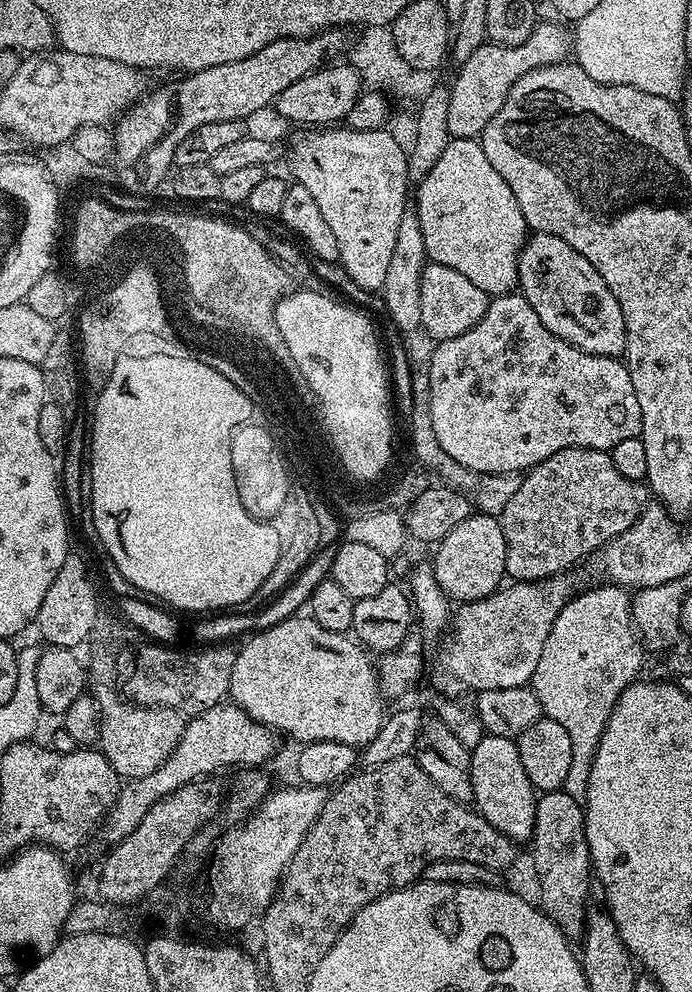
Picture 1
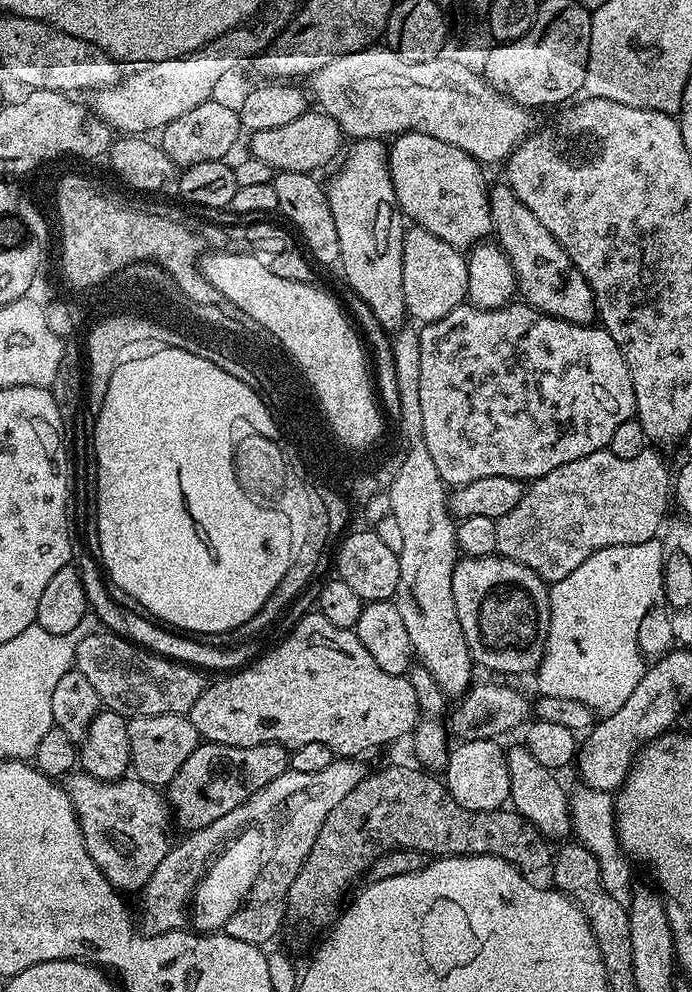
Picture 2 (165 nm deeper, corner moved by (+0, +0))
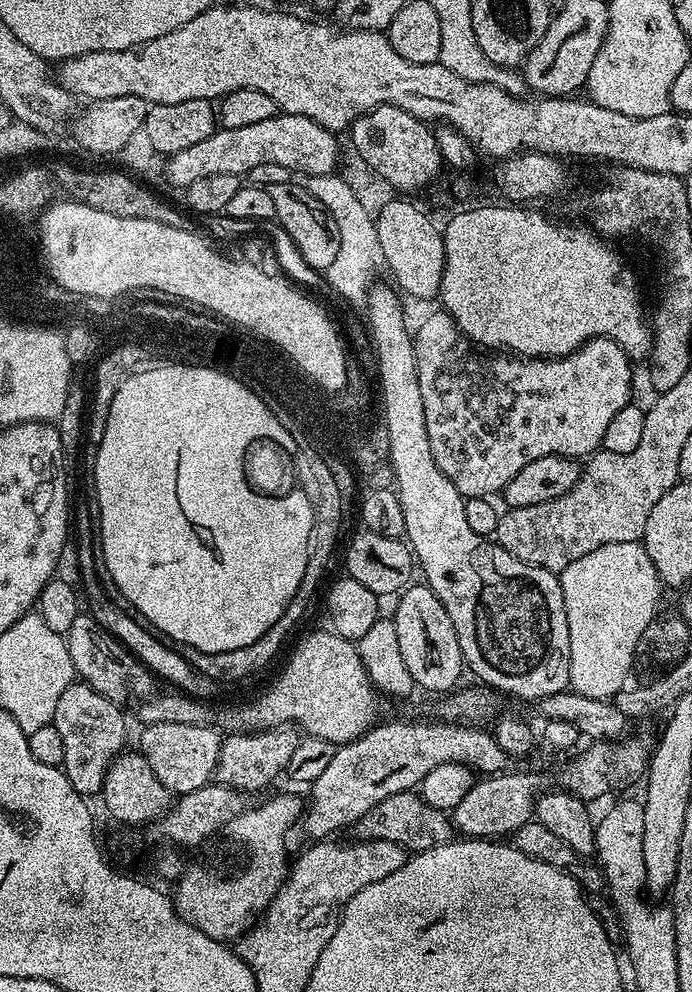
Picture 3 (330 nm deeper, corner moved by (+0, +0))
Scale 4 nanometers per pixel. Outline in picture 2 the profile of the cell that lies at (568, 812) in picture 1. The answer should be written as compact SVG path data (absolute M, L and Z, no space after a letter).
M516 742L512 749L507 749L506 770L510 770L511 807L525 820L529 820L549 841L563 841L567 837L564 835L572 832L572 809L569 793L564 793L564 788L556 777L559 775L553 769L540 765L534 754L530 754L530 750L520 742Z

